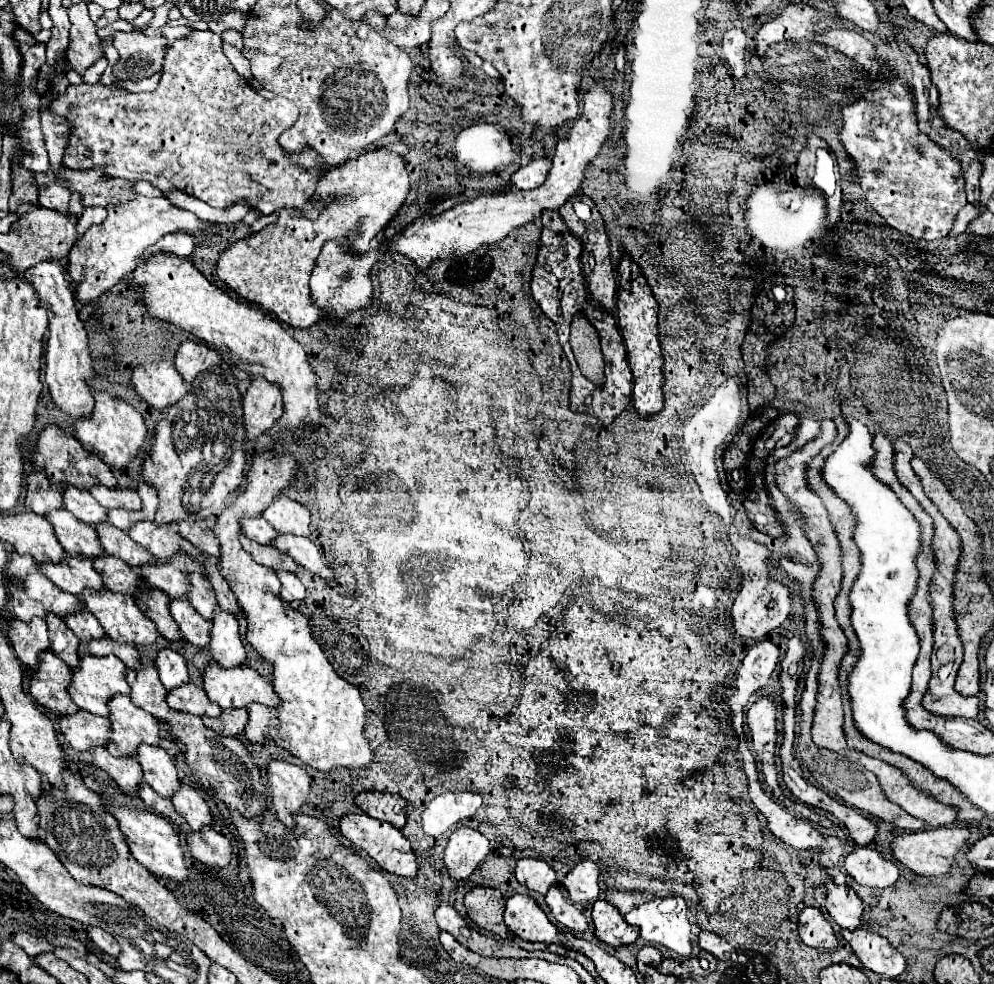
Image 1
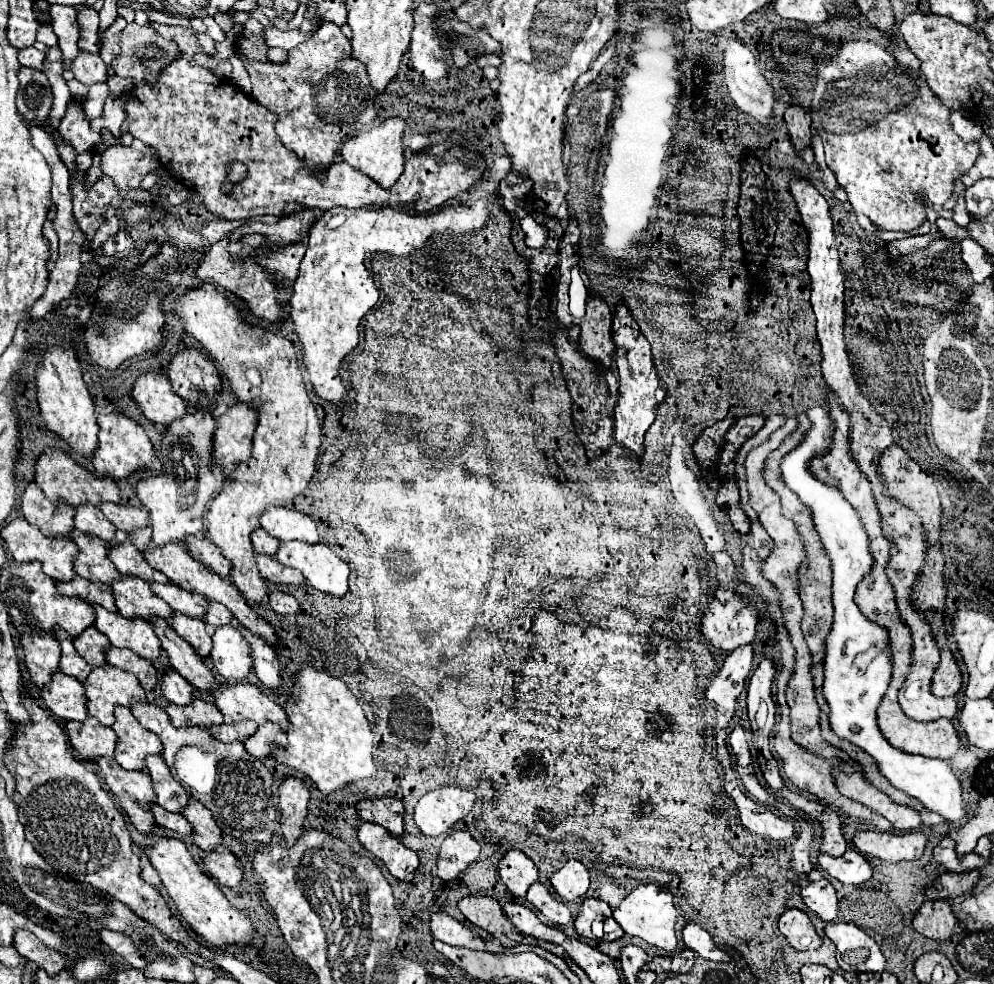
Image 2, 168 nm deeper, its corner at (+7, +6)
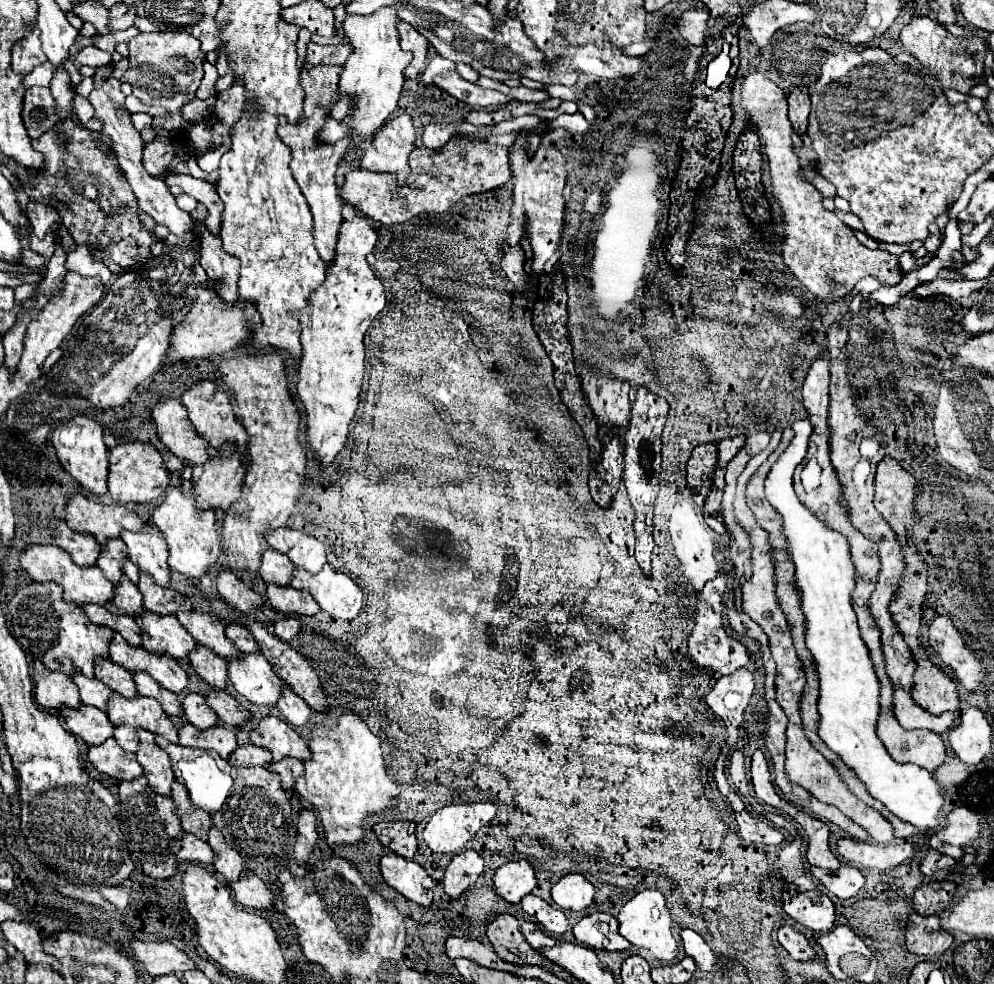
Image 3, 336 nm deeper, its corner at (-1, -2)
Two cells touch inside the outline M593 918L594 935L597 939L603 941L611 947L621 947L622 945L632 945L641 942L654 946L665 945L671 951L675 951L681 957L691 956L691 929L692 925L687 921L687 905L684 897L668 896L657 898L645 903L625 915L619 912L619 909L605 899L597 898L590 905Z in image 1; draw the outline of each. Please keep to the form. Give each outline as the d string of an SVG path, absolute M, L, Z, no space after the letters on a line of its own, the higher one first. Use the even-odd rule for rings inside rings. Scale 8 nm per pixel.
M668 896L657 898L645 903L624 915L625 921L629 925L639 928L639 938L641 942L654 946L665 945L671 951L675 951L681 957L691 956L691 929L692 925L687 921L687 905L684 897Z
M601 898L590 907L597 939L615 948L639 943L639 928L629 925L617 907Z

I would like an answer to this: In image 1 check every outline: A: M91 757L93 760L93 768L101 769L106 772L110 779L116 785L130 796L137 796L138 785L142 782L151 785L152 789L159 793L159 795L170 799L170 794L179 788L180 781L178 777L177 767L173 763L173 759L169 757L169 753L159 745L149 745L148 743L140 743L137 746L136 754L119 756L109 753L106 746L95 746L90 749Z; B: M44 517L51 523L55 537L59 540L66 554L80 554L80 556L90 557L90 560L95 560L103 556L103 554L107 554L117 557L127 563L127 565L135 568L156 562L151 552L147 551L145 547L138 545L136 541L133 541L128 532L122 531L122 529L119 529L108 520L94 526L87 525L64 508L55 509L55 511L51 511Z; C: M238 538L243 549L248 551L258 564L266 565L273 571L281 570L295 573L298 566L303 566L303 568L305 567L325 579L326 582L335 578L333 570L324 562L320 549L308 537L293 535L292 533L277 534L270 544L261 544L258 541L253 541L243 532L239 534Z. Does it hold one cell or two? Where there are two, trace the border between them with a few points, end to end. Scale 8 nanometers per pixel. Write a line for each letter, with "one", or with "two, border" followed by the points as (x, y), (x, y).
A: two, border (136, 754), (135, 756), (142, 771), (141, 776), (144, 781)
B: two, border (94, 526), (98, 543), (104, 553)
C: two, border (270, 544), (281, 552), (286, 552), (298, 565)

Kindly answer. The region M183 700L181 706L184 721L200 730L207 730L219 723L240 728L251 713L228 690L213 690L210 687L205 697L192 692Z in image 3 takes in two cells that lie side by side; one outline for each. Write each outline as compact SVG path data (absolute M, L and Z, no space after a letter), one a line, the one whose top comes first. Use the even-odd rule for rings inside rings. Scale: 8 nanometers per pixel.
M210 687L206 692L205 699L209 707L215 711L220 723L225 726L240 728L250 716L251 712L248 707L239 703L228 690L213 690Z
M188 693L182 701L183 718L187 723L198 727L200 730L207 730L220 723L215 711L209 707L208 702L201 694Z

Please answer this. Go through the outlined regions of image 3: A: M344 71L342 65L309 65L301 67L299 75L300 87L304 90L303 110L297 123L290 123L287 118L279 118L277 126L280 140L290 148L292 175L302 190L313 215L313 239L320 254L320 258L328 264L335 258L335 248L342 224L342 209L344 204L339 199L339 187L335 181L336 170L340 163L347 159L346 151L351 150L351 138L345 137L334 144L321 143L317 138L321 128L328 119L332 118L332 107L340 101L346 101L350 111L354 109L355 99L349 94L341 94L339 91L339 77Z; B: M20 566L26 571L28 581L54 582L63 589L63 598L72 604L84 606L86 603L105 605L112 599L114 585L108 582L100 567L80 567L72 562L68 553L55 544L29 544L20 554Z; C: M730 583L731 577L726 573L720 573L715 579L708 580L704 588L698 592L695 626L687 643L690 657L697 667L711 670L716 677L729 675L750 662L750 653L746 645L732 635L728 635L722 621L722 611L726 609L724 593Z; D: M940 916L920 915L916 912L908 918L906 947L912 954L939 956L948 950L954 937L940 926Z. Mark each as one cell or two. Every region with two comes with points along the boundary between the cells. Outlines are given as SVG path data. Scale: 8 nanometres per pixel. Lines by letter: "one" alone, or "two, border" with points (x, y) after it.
A: one
B: one
C: one
D: one

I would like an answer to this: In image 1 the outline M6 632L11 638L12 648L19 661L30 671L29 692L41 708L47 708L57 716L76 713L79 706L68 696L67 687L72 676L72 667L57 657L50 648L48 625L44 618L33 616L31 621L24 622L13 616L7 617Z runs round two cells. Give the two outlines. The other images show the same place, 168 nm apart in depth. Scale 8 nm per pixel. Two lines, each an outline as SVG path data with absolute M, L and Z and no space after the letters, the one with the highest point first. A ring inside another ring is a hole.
M9 616L6 620L6 632L11 638L12 648L19 661L29 671L35 670L38 653L50 649L48 625L45 619L33 616L31 621L24 622Z
M51 648L38 653L36 668L30 670L29 676L28 694L41 708L47 708L57 716L80 709L67 693L72 667L59 659Z

